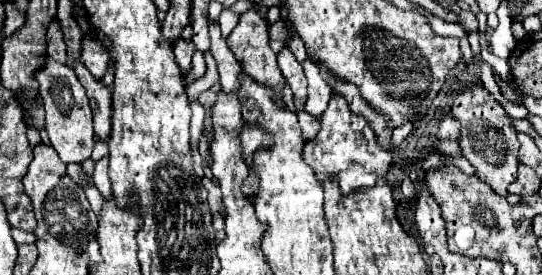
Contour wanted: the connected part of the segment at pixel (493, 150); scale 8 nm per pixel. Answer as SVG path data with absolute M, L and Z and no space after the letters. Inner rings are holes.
M483 86L461 92L455 98L451 112L461 122L461 150L475 168L475 176L481 178L495 194L507 198L507 188L517 180L519 166L519 140L517 130L513 128L513 118L507 116L503 106Z

